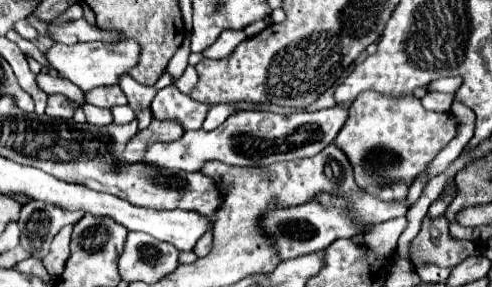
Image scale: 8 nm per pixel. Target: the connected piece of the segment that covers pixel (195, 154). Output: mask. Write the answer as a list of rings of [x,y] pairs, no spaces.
[[[331,107],[321,111],[293,111],[289,115],[279,115],[271,111],[243,111],[231,115],[215,131],[185,131],[179,141],[173,143],[153,143],[145,149],[141,163],[163,169],[185,169],[201,171],[207,161],[221,161],[235,167],[267,167],[275,161],[291,161],[313,157],[335,141],[337,131],[345,125],[349,117],[347,107]]]

